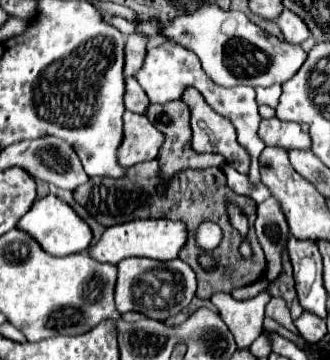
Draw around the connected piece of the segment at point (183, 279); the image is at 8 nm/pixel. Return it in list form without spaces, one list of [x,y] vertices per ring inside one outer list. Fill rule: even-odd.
[[[125,258],[119,262],[115,304],[119,312],[143,312],[155,320],[167,320],[179,314],[195,296],[195,272],[183,260],[159,262],[151,258]]]

